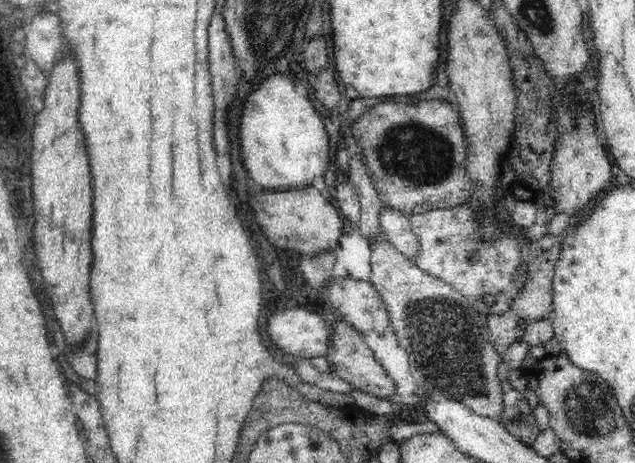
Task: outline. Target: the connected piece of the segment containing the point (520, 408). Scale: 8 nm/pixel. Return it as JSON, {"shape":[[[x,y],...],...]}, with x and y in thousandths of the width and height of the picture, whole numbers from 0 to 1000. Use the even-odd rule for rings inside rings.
{"shape":[[[797,816],[791,823],[791,853],[795,866],[791,916],[794,924],[813,950],[825,957],[831,965],[839,965],[843,950],[852,935],[847,927],[844,905],[839,896],[833,870],[825,862],[824,849],[816,849],[811,838],[806,838],[803,823]]]}

